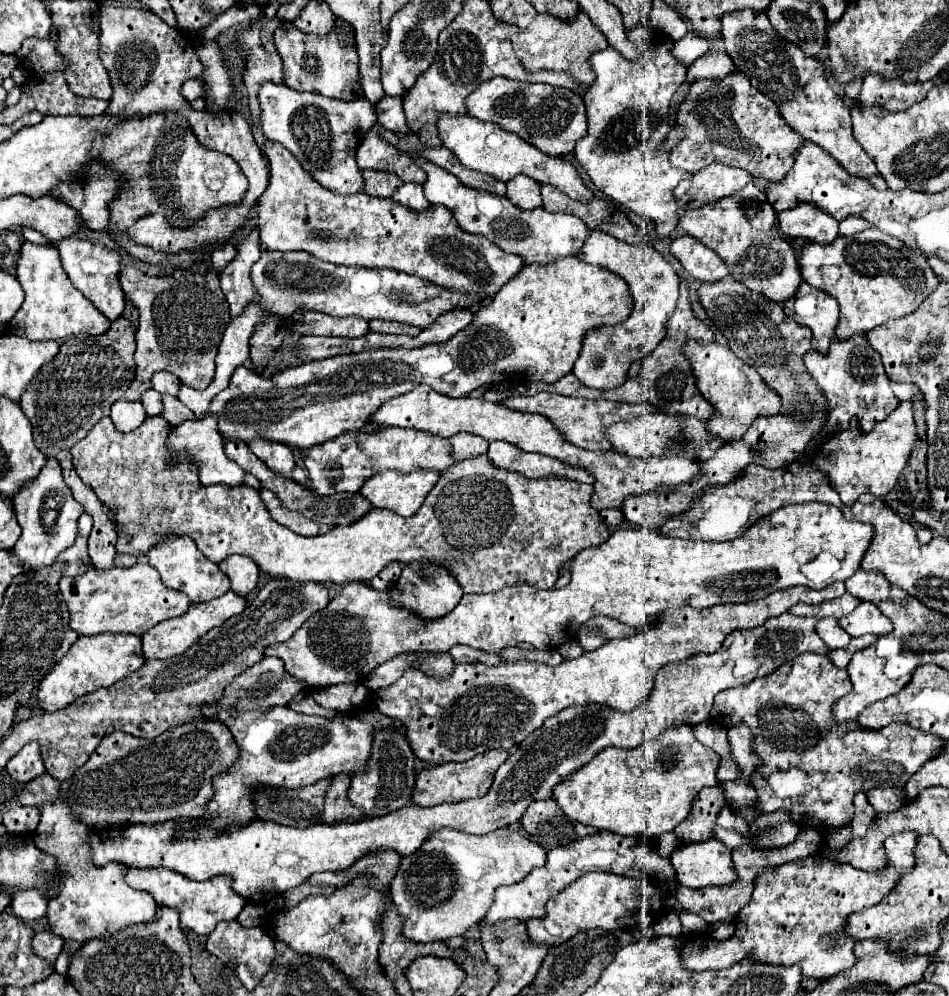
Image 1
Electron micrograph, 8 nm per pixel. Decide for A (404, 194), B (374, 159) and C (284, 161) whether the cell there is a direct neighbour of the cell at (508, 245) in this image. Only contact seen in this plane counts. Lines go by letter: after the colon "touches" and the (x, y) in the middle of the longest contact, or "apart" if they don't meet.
A: touches (425, 196)
B: touches (419, 168)
C: touches (478, 234)

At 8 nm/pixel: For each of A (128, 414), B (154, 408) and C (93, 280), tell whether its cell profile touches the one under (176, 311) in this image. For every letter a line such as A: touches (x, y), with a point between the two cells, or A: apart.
A: touches (130, 400)
B: touches (144, 392)
C: touches (121, 287)

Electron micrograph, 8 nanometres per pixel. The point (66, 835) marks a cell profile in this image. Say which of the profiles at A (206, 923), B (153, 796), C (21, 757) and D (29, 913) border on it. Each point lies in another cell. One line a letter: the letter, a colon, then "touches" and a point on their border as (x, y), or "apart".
A: touches (138, 889)
B: touches (72, 808)
C: touches (32, 778)
D: touches (46, 907)

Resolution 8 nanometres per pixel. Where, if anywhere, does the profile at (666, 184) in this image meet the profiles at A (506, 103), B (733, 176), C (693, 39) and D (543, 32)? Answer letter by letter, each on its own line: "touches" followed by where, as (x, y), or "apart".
A: touches (587, 127)
B: touches (675, 187)
C: touches (677, 57)
D: touches (591, 65)

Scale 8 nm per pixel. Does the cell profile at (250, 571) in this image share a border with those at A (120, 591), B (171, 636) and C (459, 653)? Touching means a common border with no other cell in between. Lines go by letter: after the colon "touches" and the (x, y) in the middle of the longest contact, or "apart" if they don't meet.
A: apart
B: touches (237, 593)
C: apart

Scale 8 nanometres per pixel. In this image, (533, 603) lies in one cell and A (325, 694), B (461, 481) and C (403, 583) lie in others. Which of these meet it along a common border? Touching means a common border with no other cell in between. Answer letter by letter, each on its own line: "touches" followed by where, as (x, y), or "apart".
A: touches (338, 684)
B: touches (508, 586)
C: touches (418, 614)

